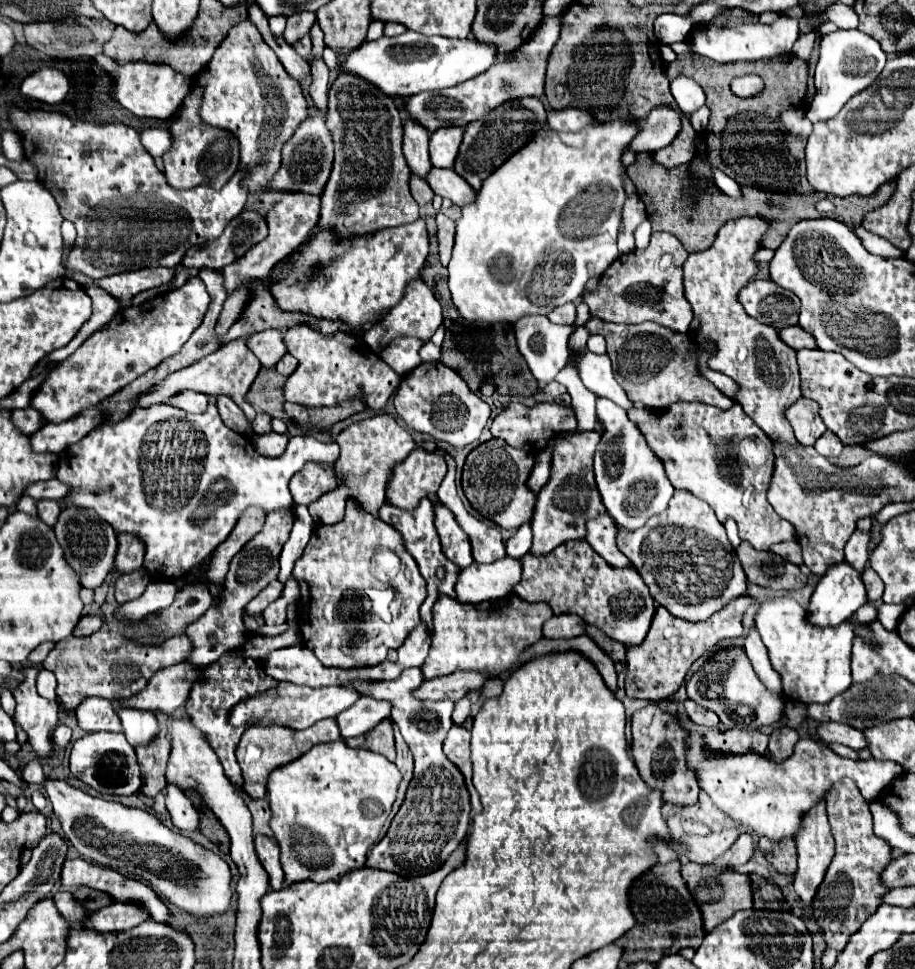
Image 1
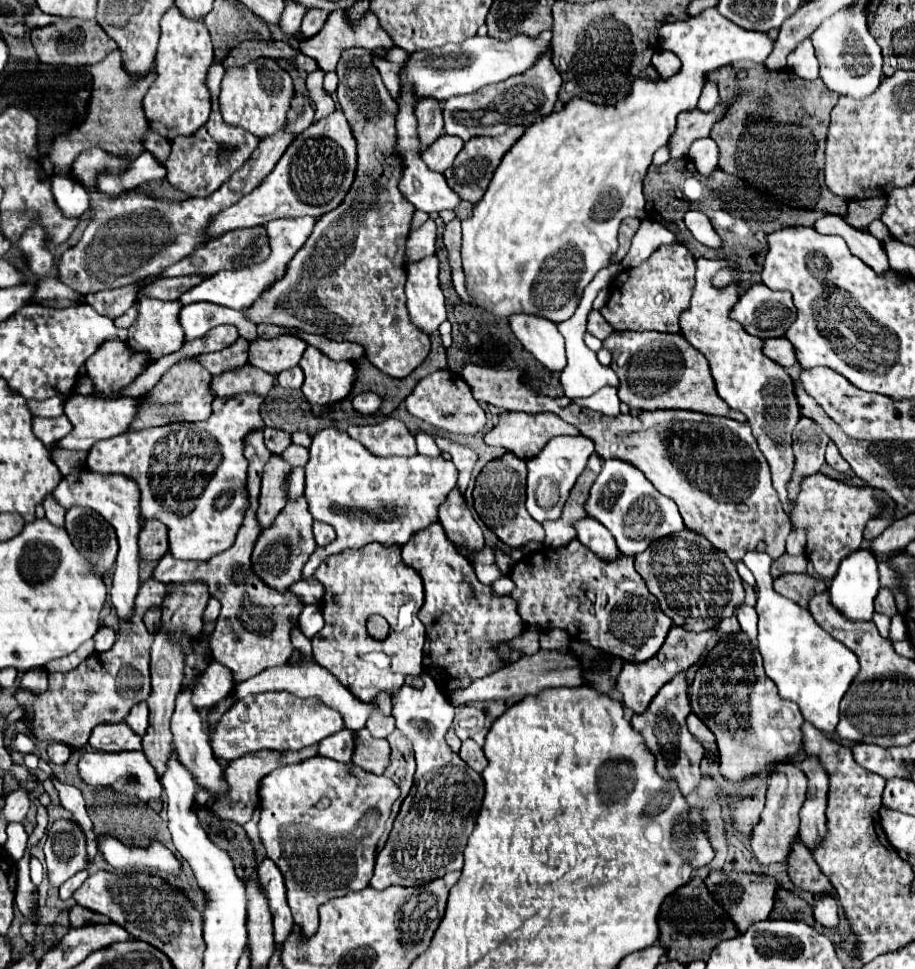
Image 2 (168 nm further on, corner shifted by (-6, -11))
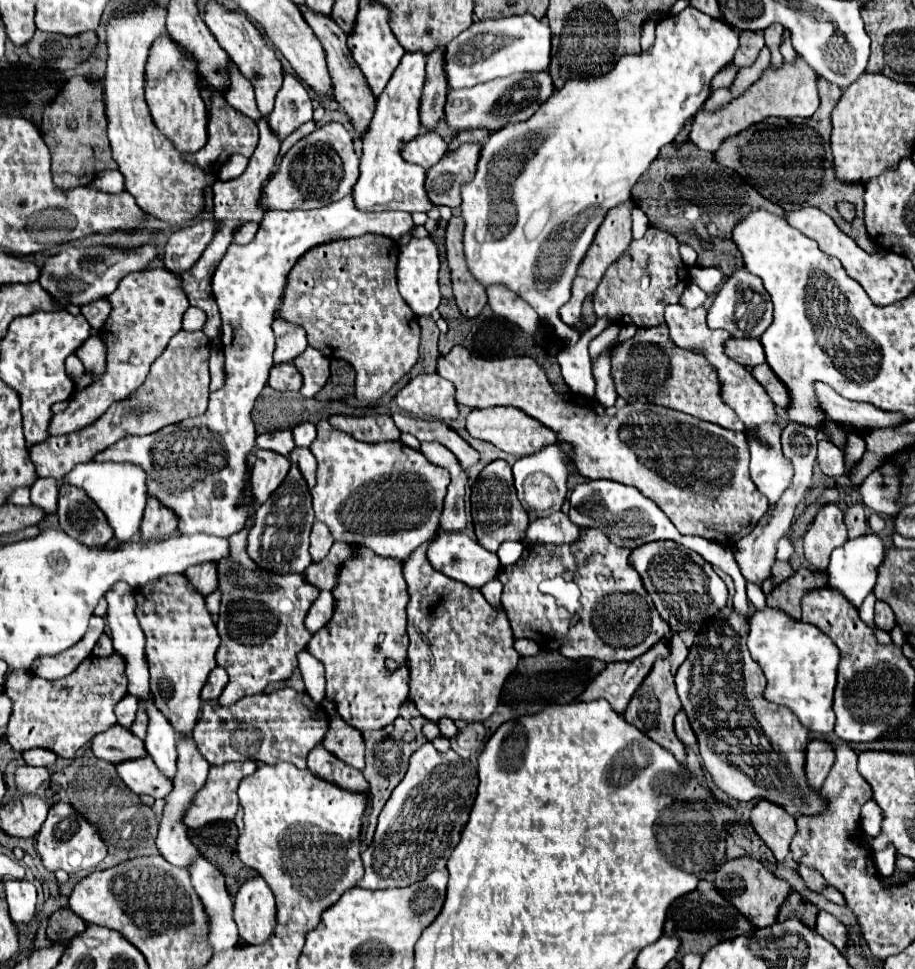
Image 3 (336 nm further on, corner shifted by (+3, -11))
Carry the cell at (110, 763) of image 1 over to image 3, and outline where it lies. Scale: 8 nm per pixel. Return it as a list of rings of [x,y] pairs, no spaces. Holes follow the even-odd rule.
[[[150,757],[122,761],[116,767],[116,775],[124,785],[136,795],[150,795],[154,799],[164,799],[172,791],[172,781],[168,781]]]

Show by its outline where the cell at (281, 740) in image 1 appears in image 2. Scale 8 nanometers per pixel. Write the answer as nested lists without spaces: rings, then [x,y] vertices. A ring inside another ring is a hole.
[[[313,745],[313,749],[301,749],[301,751],[289,751],[289,753],[273,753],[273,751],[259,751],[259,753],[247,753],[245,757],[241,759],[235,759],[231,761],[225,769],[223,769],[223,775],[225,775],[225,781],[229,785],[229,791],[221,797],[215,797],[213,803],[209,805],[209,809],[219,817],[219,819],[227,819],[227,821],[235,821],[239,825],[245,825],[253,811],[259,807],[259,797],[257,797],[257,789],[259,789],[259,783],[265,775],[269,775],[273,769],[277,767],[283,767],[283,765],[291,765],[291,763],[301,763],[309,757],[315,757],[317,755],[317,745]]]

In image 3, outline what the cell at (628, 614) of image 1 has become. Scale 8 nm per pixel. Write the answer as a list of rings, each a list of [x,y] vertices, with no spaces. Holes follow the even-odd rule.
[[[586,529],[586,539],[580,539],[574,545],[526,545],[520,561],[502,567],[498,577],[504,585],[502,605],[508,613],[514,637],[534,639],[542,649],[558,649],[570,659],[594,657],[610,663],[632,661],[646,653],[670,627],[658,615],[640,575],[628,563],[628,555],[628,549],[616,547],[598,529]],[[556,575],[576,581],[582,591],[582,613],[572,627],[570,613],[538,589],[546,577]]]

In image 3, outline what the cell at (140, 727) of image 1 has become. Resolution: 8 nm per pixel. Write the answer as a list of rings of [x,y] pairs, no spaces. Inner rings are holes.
[[[126,695],[118,705],[116,705],[116,717],[118,717],[118,723],[126,729],[132,727],[132,721],[136,717],[136,709],[138,709],[138,699],[132,697],[132,695]]]

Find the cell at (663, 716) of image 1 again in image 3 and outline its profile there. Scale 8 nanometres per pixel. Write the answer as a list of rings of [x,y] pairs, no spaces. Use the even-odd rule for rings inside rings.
[[[672,637],[670,639],[670,649],[672,649],[672,655],[668,659],[658,659],[650,671],[650,675],[644,679],[644,683],[640,685],[640,689],[634,693],[626,713],[624,713],[624,719],[638,727],[646,737],[650,737],[652,741],[656,741],[660,747],[668,749],[676,761],[680,763],[686,763],[686,749],[684,749],[684,743],[676,737],[674,729],[672,729],[672,721],[674,721],[674,715],[682,709],[680,705],[680,697],[676,693],[676,685],[674,685],[674,675],[676,675],[676,669],[682,665],[682,661],[686,659],[686,645],[680,641],[680,637]]]

